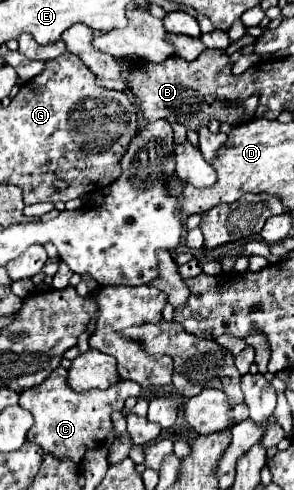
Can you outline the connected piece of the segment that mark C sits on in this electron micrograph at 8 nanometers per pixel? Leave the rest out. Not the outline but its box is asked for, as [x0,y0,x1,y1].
[20,369,142,463]

